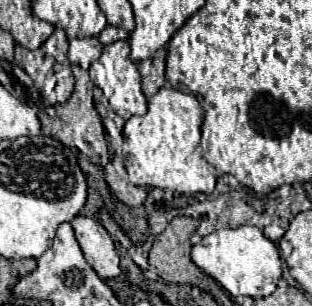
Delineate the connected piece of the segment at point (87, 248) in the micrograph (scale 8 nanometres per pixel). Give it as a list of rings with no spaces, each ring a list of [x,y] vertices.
[[[74,216],[72,218],[72,228],[76,234],[76,240],[82,248],[82,254],[86,262],[96,270],[96,274],[106,280],[106,278],[116,278],[120,276],[120,258],[114,250],[114,242],[104,230],[102,224],[98,224],[94,218],[86,216]]]

